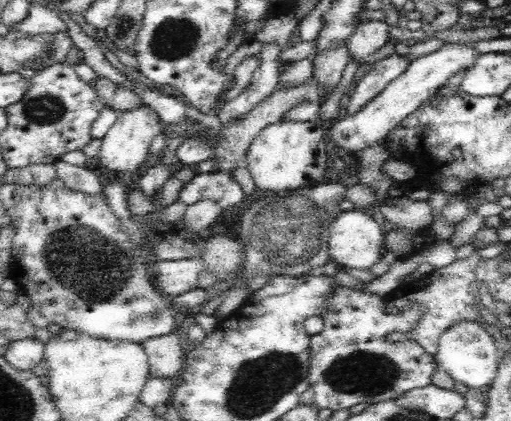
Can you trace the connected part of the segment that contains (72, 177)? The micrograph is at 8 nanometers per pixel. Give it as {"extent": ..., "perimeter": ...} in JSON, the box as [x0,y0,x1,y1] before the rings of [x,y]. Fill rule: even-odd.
{"extent":[53,159,105,198],"perimeter":[[[60,159],[53,161],[53,165],[55,166],[57,178],[62,179],[67,188],[89,195],[100,195],[105,198],[103,182],[95,174],[94,165],[88,165],[85,168],[75,167]]]}

